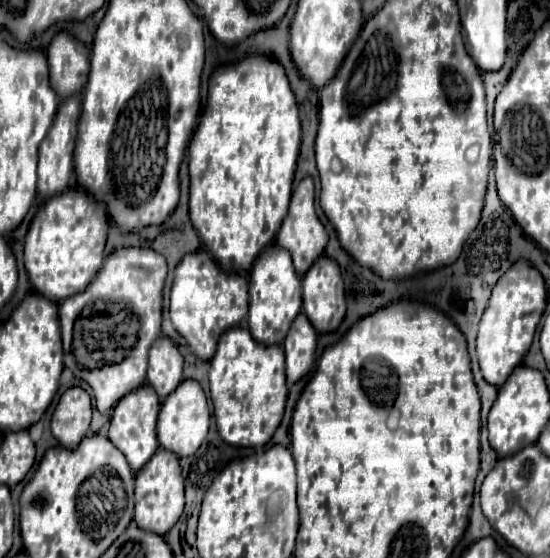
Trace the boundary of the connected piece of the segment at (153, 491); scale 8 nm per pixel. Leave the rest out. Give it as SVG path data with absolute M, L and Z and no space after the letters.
M159 449L153 459L137 473L135 479L135 523L143 531L153 531L157 535L169 533L169 529L179 521L185 505L183 477L179 469L179 459L171 451Z

